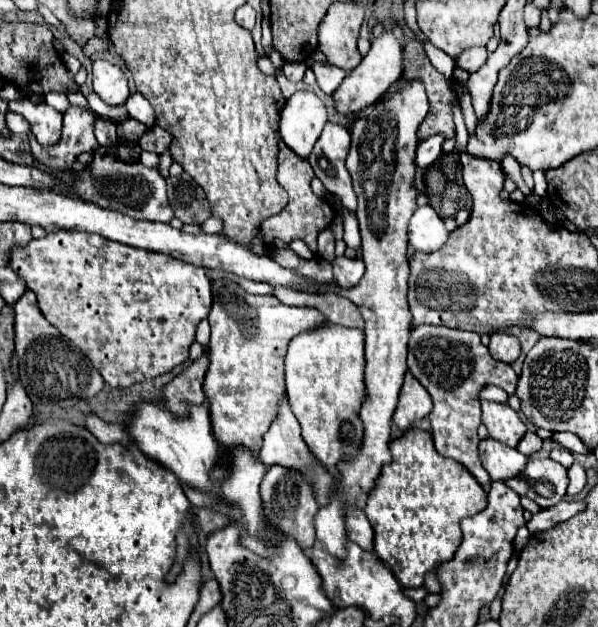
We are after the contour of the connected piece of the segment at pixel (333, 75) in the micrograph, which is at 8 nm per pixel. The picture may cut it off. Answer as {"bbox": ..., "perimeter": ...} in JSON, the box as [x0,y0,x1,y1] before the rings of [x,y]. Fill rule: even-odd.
{"bbox":[312,61,346,95],"perimeter":[[[328,61],[326,63],[314,63],[312,71],[316,75],[316,81],[318,81],[320,89],[328,95],[334,93],[338,89],[338,85],[342,83],[342,79],[346,77],[346,71],[338,69],[336,65],[330,65]]]}

